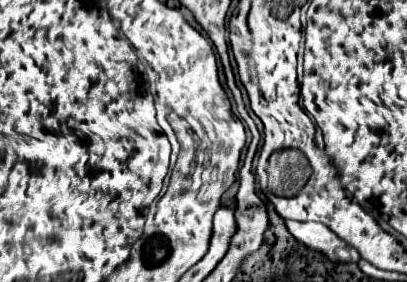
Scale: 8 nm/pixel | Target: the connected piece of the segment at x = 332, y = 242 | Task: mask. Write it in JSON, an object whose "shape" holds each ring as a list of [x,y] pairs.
{"shape":[[[285,221],[289,233],[303,245],[307,245],[313,251],[319,251],[327,255],[329,259],[335,259],[335,249],[345,247],[345,243],[323,223],[301,223],[301,221]]]}

